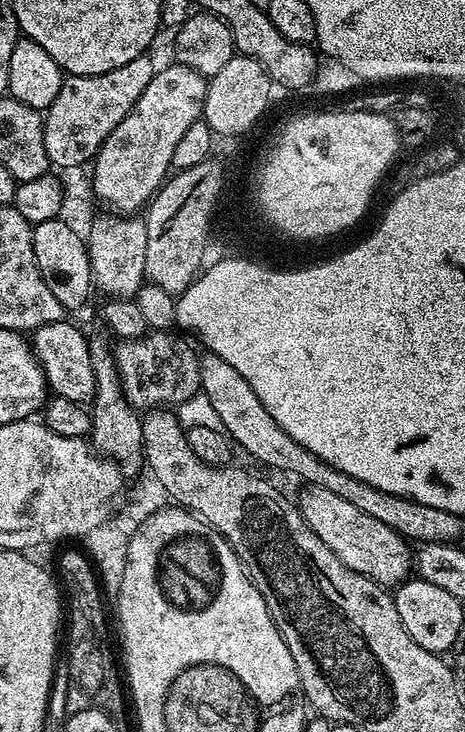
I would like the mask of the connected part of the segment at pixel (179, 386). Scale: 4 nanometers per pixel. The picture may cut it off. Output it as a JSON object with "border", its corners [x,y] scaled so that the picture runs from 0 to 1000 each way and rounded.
{"border":[[[327,451],[286,464],[258,464],[247,471],[249,504],[262,522],[267,541],[295,560],[325,560],[346,555],[383,555],[430,534],[430,490],[394,458],[376,459],[370,451]]]}

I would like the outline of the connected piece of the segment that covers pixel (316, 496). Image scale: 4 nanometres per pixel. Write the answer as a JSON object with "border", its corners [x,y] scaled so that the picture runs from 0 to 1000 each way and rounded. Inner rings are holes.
{"border":[[[662,664],[641,682],[641,693],[649,708],[727,757],[727,762],[753,779],[796,790],[819,801],[858,801],[880,791],[890,776],[890,754],[880,739],[856,731],[830,713],[813,713],[813,708],[796,708],[781,697],[770,697],[744,680],[727,680],[727,675],[701,669],[692,664]]]}

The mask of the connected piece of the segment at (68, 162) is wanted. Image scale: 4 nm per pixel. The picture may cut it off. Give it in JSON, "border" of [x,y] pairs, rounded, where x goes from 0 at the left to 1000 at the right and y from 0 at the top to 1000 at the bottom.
{"border":[[[318,74],[299,77],[271,90],[254,90],[254,96],[228,96],[228,101],[209,104],[140,102],[125,134],[116,134],[92,154],[105,225],[163,230],[170,224],[187,225],[204,214],[219,194],[237,189],[245,172],[280,156],[305,123],[323,117],[323,107],[340,97],[323,78]]]}

